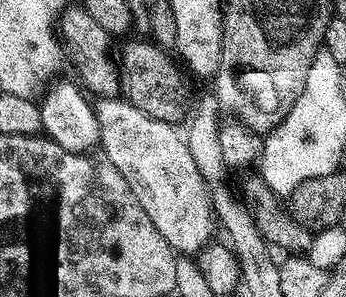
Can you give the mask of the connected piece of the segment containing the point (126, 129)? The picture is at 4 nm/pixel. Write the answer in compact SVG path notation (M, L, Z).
M101 97L97 98L94 104L100 147L101 150L105 150L103 151L105 158L120 169L121 175L136 193L137 200L144 205L144 211L148 213L148 217L152 219L156 229L172 245L174 251L180 255L184 255L184 253L197 254L207 243L211 242L212 231L216 229L216 221L209 187L190 153L185 136L180 131L178 133L175 124L150 117L124 97Z

